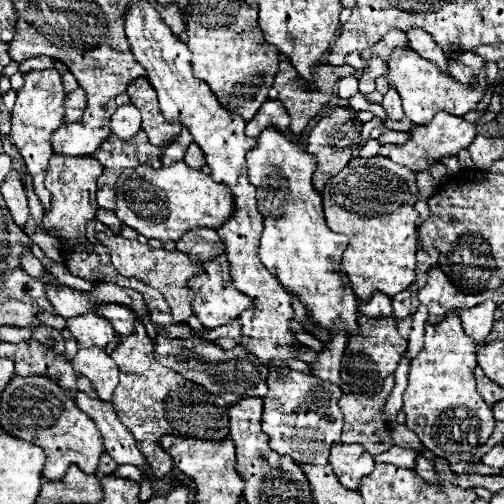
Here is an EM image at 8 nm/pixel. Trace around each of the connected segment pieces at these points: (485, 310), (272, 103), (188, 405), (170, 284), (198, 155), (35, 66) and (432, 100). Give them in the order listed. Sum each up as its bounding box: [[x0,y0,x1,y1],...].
[[459,300,495,342],[245,100,289,138],[111,320,229,478],[101,236,201,322],[183,142,205,170],[19,56,54,74],[385,48,487,126]]

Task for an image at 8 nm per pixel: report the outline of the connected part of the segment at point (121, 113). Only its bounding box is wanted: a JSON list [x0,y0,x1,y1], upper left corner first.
[111,104,141,140]

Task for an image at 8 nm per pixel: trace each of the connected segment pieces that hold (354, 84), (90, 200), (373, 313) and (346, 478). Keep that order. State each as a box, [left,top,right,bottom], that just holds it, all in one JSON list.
[[338,76,358,99],[43,156,103,244],[359,292,393,318],[329,444,375,490]]

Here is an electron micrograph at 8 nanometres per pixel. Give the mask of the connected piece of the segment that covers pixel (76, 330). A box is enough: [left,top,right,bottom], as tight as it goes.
[67,314,115,348]

